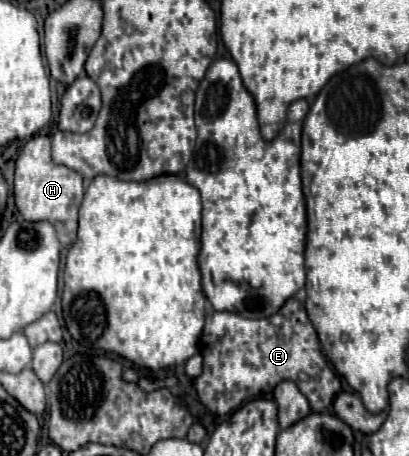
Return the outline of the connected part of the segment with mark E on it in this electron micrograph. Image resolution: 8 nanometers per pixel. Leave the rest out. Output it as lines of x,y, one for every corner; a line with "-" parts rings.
290,298
274,316
260,318
260,320
242,318
240,314
234,314
234,312
212,312
206,318
200,352
204,356
204,370
198,378
192,380
192,386
198,392
200,402
210,412
220,414
220,416
232,414
234,410
242,406
242,402
250,402
254,398
272,398
274,386
282,380
296,382
302,394
308,398
310,408
318,412
328,408
334,402
336,394
340,392
340,378
336,376
336,372
324,358
316,330
306,314
306,308
296,298

